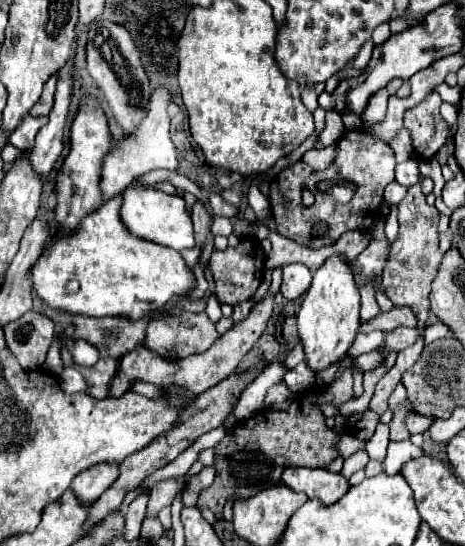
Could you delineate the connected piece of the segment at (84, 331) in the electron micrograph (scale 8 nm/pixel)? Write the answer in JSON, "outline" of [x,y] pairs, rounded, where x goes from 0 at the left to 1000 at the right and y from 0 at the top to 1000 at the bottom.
{"outline":[[[314,575],[310,586],[297,586],[297,593],[271,593],[271,586],[254,586],[254,582],[163,579],[159,615],[202,630],[215,641],[215,648],[254,656],[280,645],[284,637],[292,637],[292,630],[310,623],[318,586],[323,575]]]}

